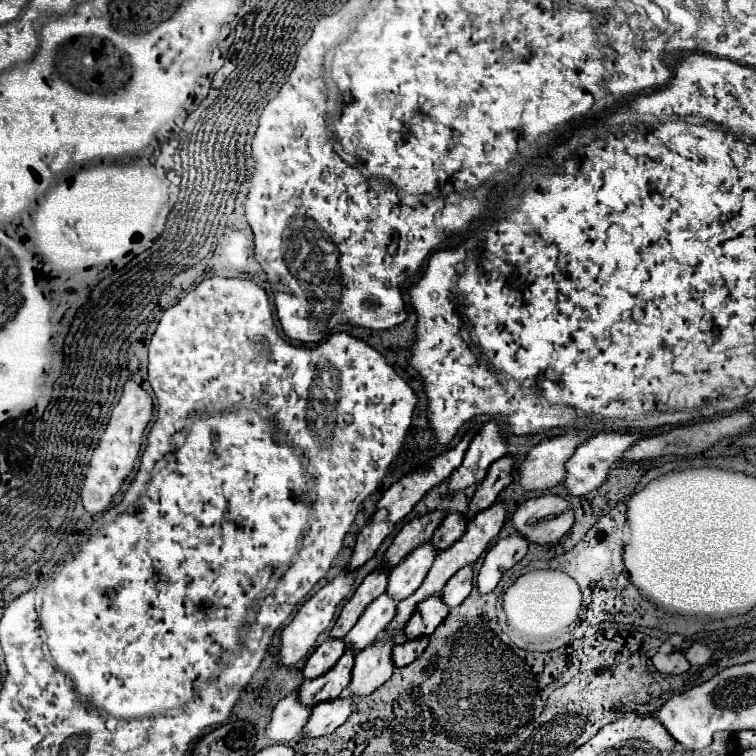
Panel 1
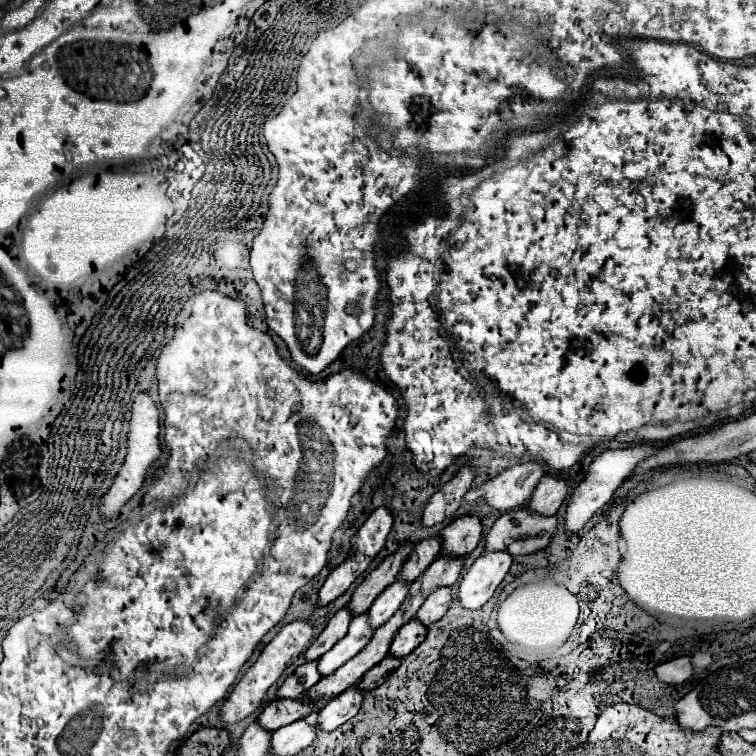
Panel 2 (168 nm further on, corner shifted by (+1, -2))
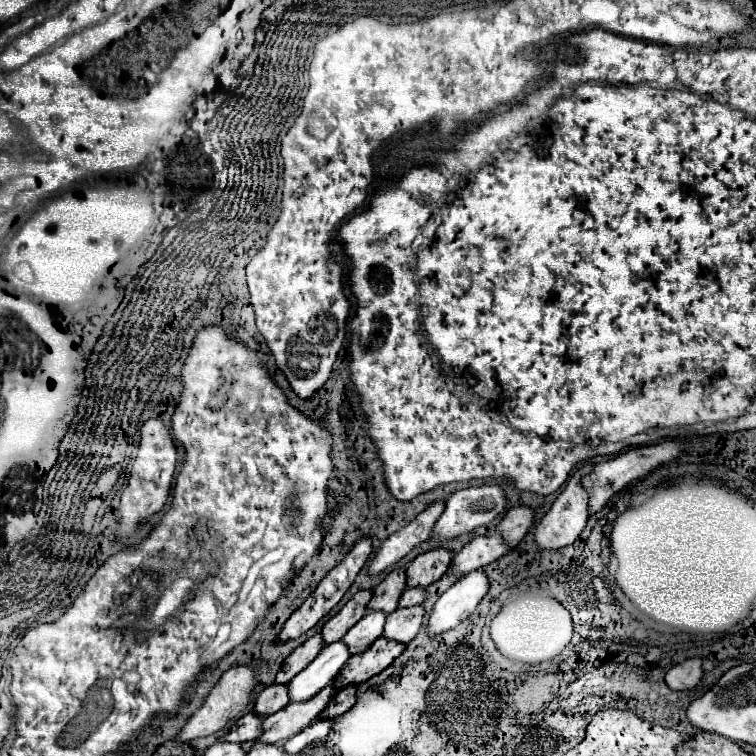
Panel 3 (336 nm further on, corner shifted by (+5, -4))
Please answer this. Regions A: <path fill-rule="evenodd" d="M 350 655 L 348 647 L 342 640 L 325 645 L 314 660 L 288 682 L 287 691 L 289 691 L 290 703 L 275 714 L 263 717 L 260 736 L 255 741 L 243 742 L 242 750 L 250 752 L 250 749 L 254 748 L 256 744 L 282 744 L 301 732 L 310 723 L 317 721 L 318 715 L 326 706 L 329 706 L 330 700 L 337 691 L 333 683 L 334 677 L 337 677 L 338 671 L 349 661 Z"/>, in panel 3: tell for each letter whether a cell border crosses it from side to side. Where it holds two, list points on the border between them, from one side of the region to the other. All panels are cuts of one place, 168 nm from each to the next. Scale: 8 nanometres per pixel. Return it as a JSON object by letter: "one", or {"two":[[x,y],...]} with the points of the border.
{"A":{"two":[[332,683],[326,685],[310,699],[290,703]]}}

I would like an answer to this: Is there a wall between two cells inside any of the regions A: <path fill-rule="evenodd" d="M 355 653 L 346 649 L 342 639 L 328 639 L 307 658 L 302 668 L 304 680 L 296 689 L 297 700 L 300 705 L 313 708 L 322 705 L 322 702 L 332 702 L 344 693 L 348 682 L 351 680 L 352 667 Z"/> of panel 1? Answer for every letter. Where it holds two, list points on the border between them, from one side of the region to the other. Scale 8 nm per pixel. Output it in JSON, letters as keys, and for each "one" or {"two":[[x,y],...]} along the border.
{"A":{"two":[[346,649],[324,673],[311,679],[304,679]]}}

